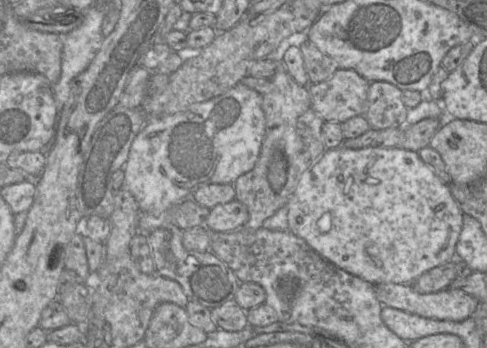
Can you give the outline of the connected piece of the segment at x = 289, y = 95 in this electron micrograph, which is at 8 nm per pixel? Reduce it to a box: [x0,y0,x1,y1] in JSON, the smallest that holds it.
[233,61,325,230]

